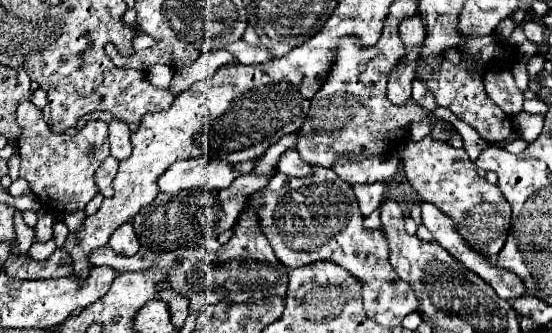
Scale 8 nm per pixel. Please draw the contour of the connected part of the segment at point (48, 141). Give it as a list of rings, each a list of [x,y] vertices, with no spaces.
[[[24,102],[18,106],[16,120],[22,128],[22,134],[18,138],[18,150],[22,160],[20,178],[30,184],[34,196],[50,212],[60,210],[62,214],[70,214],[76,210],[84,210],[84,206],[98,194],[94,172],[110,154],[108,124],[88,122],[82,130],[78,130],[76,136],[54,134],[46,124],[42,112],[32,102]]]

